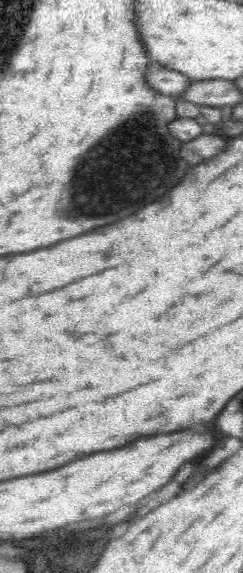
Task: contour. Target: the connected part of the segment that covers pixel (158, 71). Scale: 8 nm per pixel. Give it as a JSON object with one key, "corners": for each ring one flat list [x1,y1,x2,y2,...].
{"corners":[[149,62,144,69,144,81,154,91,165,96,174,96,184,93,190,85,188,77,156,62]]}

